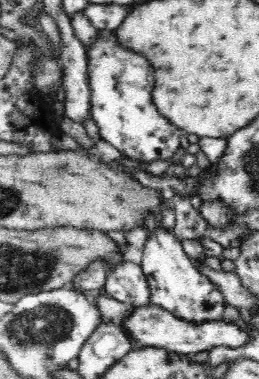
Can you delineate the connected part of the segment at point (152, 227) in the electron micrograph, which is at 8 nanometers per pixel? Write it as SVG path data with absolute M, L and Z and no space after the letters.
M154 207L144 208L140 212L137 224L148 232L143 248L141 267L149 284L152 305L166 308L188 320L220 320L230 300L219 284L197 268L194 260L188 256L183 244L176 238L174 231L162 224L162 216Z

